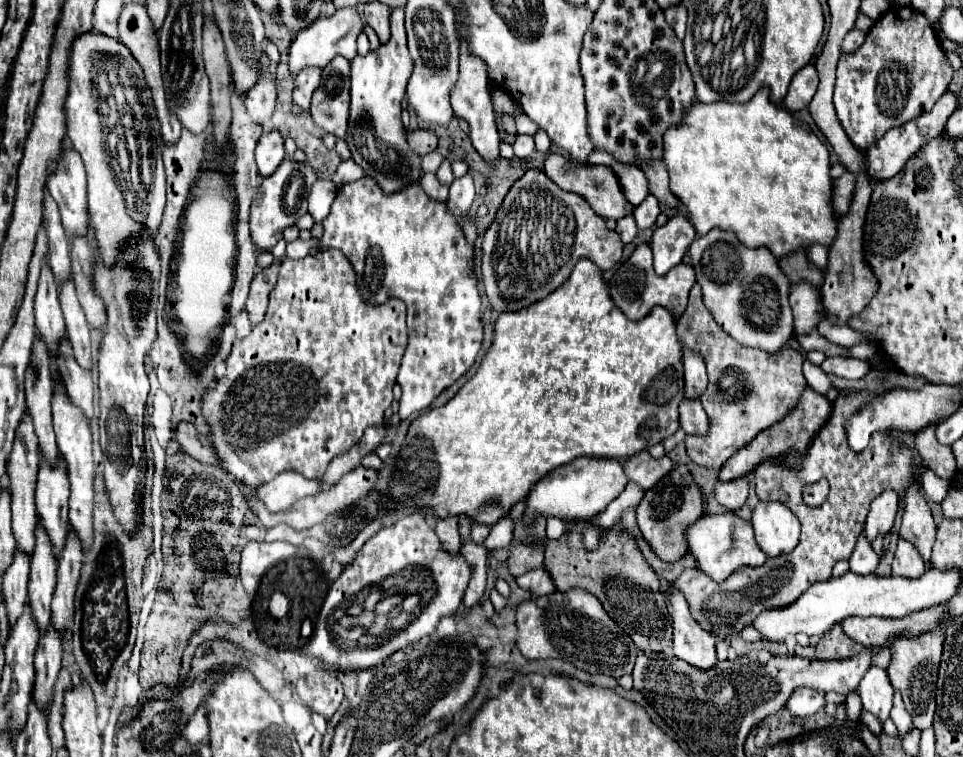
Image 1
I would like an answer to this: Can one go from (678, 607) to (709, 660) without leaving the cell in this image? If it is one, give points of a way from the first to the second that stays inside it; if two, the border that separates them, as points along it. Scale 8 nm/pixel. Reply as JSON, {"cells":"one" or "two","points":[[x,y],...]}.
{"cells":"one","points":[[691,636]]}

